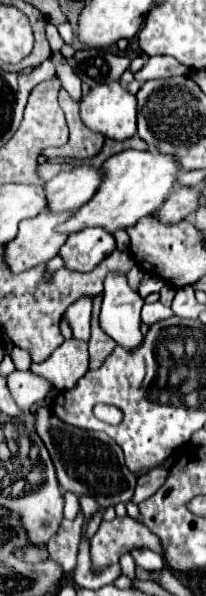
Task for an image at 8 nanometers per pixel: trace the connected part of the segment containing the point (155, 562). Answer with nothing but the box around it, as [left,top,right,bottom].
[131,549,165,571]

